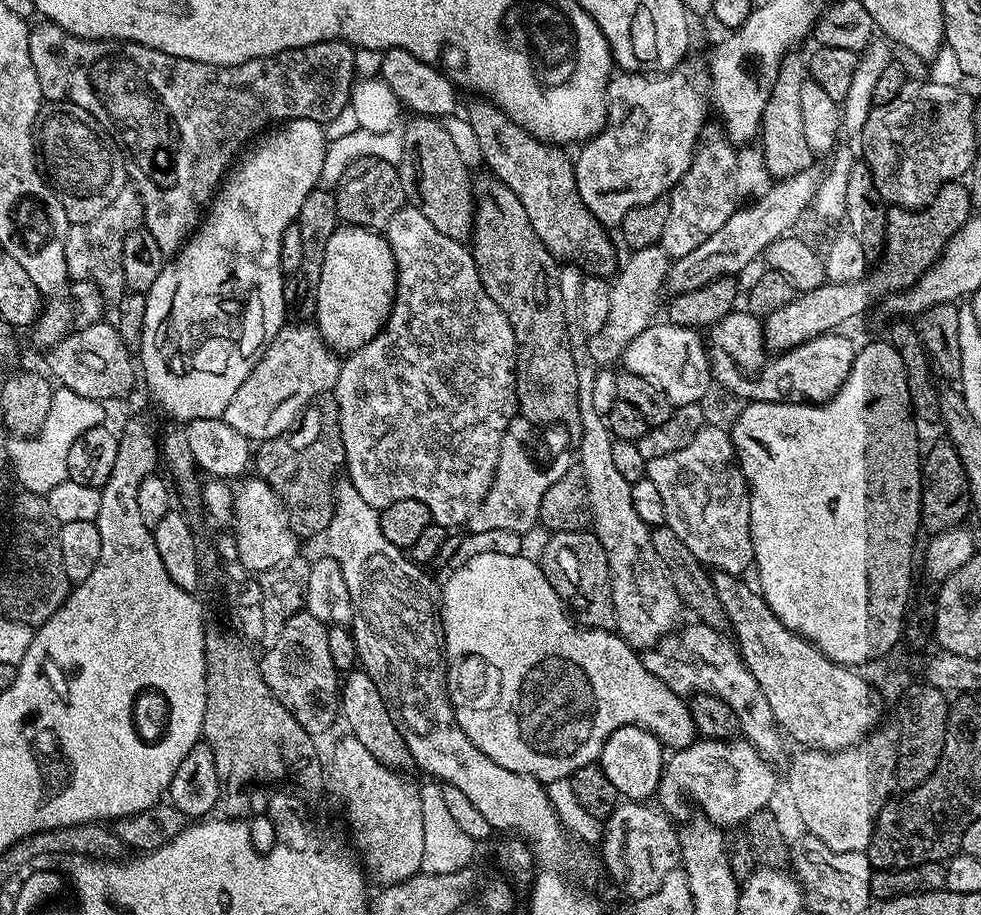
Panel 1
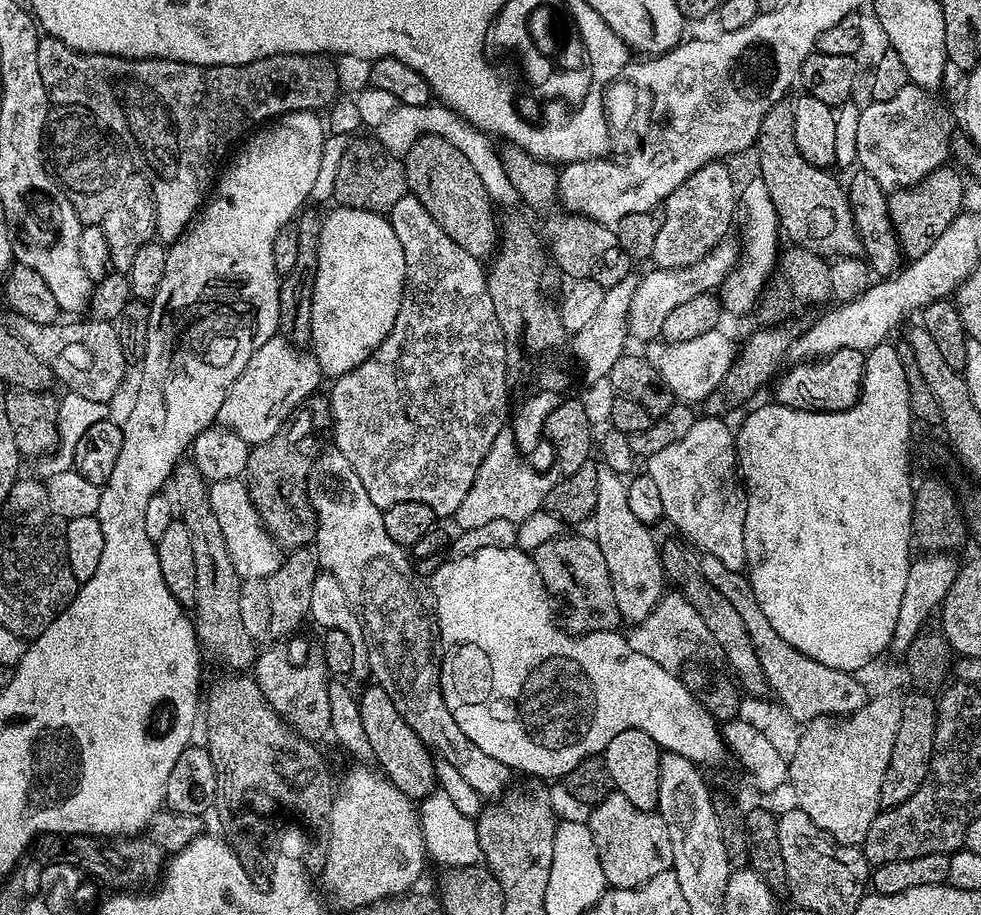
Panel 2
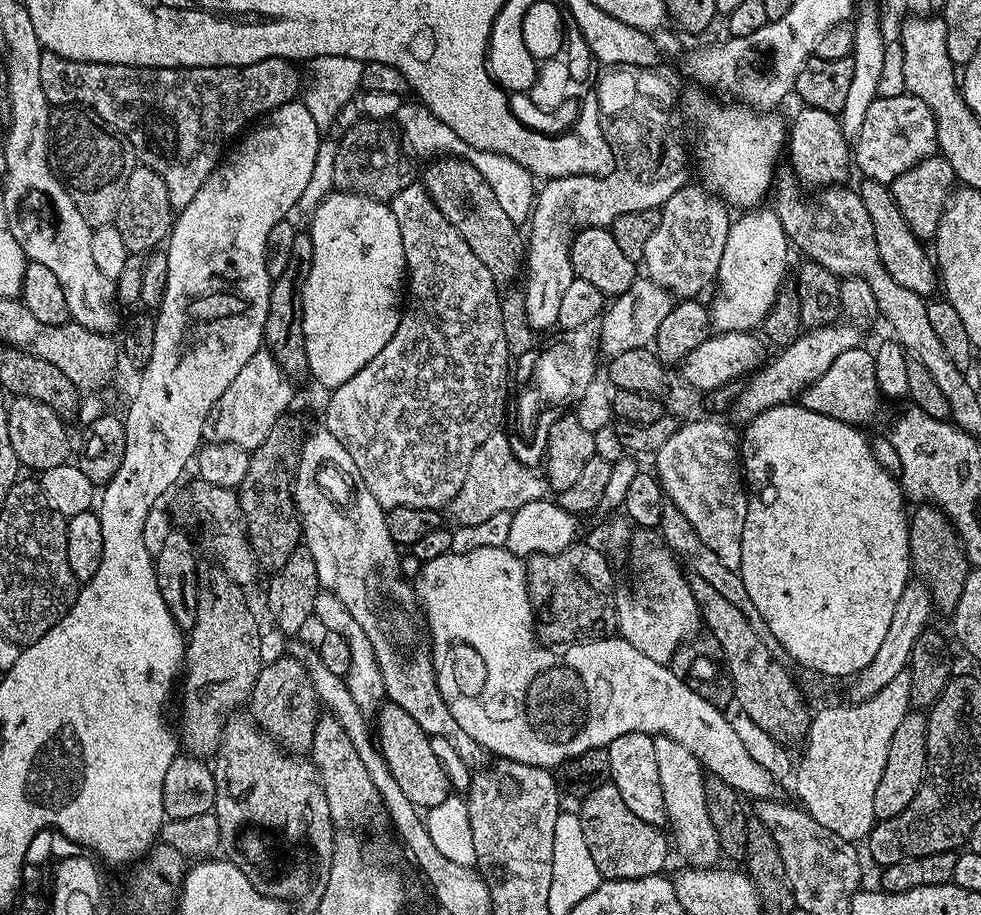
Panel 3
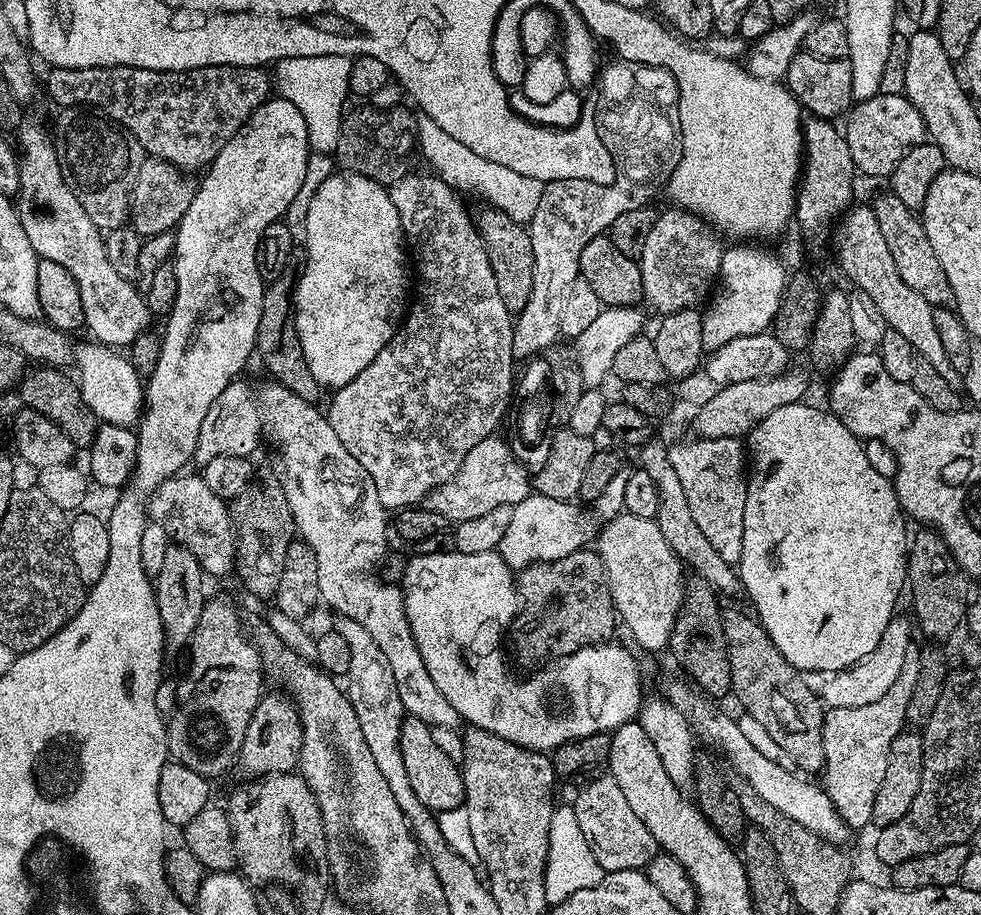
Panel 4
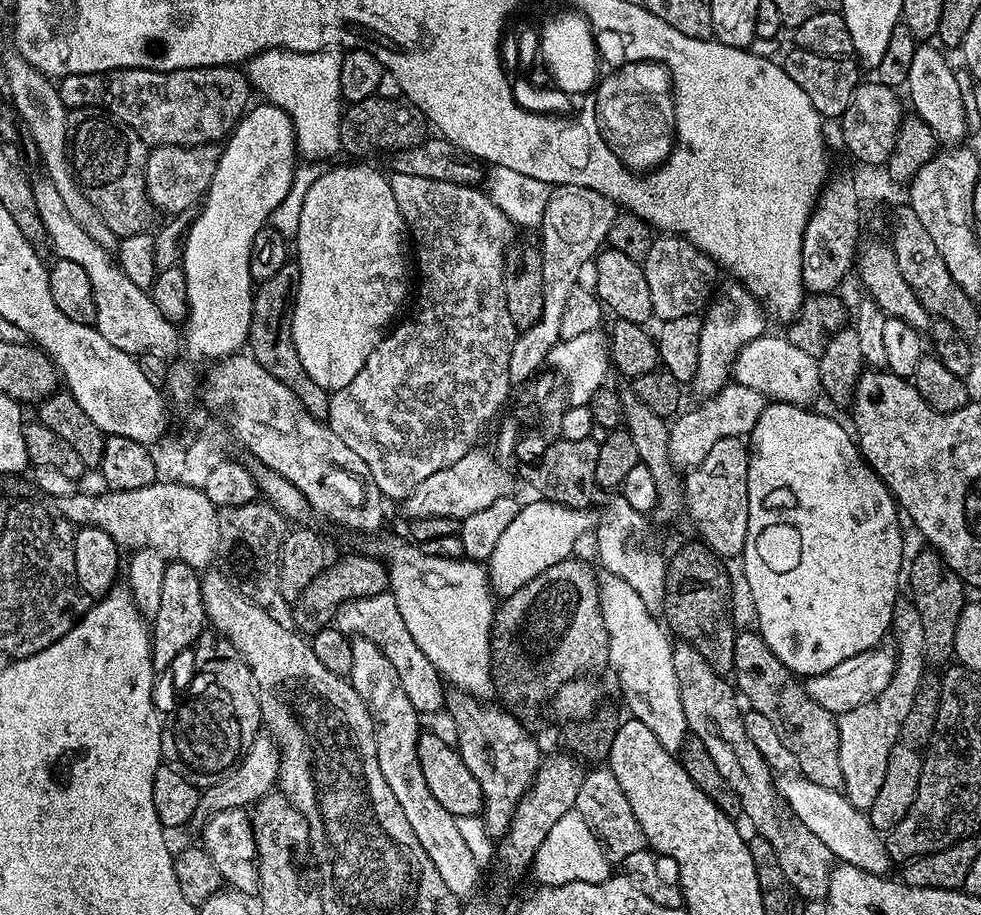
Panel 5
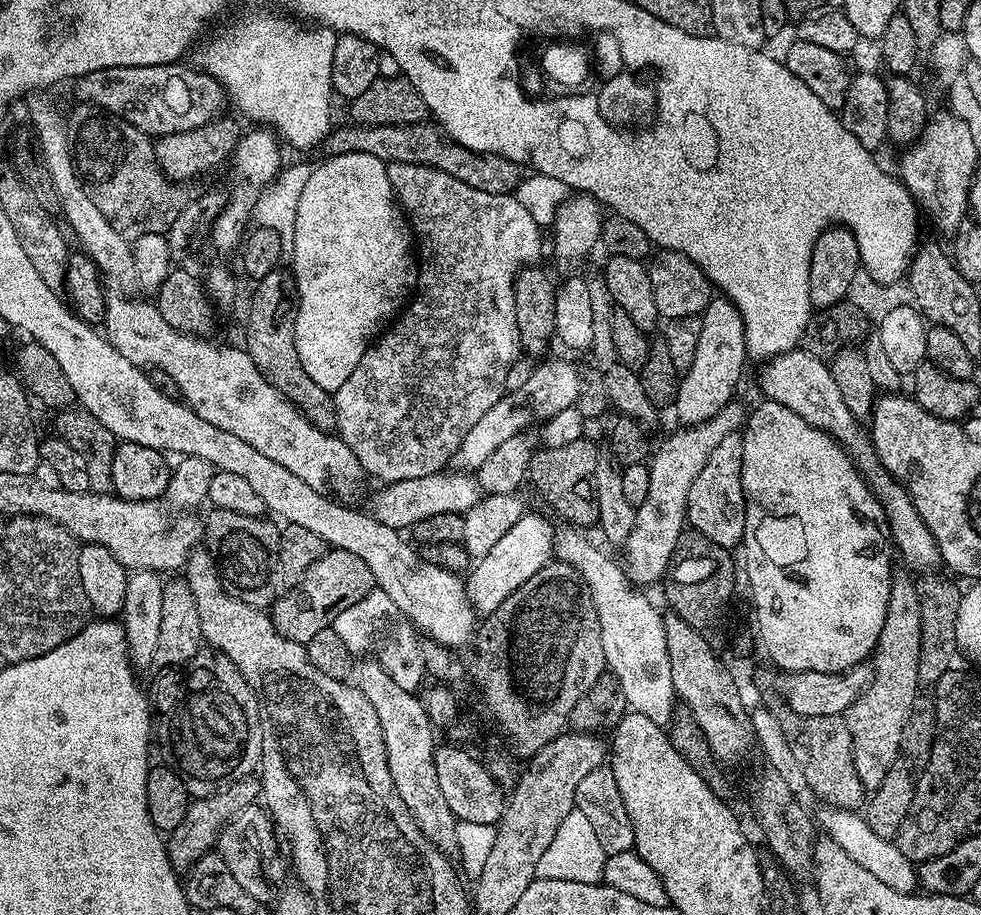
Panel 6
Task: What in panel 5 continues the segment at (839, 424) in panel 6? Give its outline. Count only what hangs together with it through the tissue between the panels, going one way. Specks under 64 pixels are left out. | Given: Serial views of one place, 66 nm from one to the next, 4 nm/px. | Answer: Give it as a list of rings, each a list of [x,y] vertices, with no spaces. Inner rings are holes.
[[[765,334],[740,348],[736,361],[732,364],[731,379],[742,386],[750,386],[750,390],[758,390],[769,401],[808,406],[816,392],[818,396],[820,365],[817,357],[792,345],[787,335]]]

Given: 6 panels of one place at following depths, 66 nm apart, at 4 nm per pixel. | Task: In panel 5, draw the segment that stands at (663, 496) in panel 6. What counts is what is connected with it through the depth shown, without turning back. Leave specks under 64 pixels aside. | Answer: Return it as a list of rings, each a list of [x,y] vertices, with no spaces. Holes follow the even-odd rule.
[[[729,382],[724,385],[722,391],[700,403],[704,404],[690,409],[689,412],[681,411],[671,421],[668,430],[670,458],[680,470],[695,468],[698,462],[702,462],[702,458],[706,458],[706,454],[710,454],[710,450],[714,450],[714,442],[722,442],[722,438],[751,437],[758,418],[762,418],[766,397],[758,390],[750,390],[750,386]]]

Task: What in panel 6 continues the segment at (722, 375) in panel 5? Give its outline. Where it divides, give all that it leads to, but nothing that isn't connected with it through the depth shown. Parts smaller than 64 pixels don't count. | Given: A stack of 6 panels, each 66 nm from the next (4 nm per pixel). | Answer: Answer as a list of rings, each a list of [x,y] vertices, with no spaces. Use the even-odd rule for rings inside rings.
[[[723,294],[713,295],[708,309],[700,316],[702,322],[702,334],[698,337],[698,350],[694,353],[694,363],[690,370],[683,373],[680,389],[676,392],[674,409],[680,415],[679,423],[687,426],[690,424],[701,424],[706,418],[714,418],[718,410],[722,410],[727,404],[733,403],[736,387],[740,384],[740,375],[744,372],[744,360],[749,359],[748,347],[746,346],[746,334],[742,314],[732,305],[731,300]]]

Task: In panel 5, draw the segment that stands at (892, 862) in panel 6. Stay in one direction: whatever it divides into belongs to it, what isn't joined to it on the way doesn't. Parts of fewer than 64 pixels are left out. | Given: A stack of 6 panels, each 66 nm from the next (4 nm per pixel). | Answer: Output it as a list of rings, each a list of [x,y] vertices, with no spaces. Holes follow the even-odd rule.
[[[799,774],[781,775],[775,781],[775,786],[788,809],[800,819],[802,826],[806,826],[810,834],[815,834],[839,863],[858,866],[858,870],[866,870],[875,876],[887,873],[890,857],[884,845],[884,836],[873,828],[863,811],[857,810],[846,799],[843,791],[818,786],[818,782],[810,782]]]

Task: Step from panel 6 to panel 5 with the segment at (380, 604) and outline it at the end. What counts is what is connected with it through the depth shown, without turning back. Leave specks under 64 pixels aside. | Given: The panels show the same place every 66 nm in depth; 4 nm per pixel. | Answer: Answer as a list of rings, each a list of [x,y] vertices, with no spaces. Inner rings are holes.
[[[387,591],[374,597],[362,597],[343,603],[335,614],[334,624],[349,638],[361,636],[374,642],[374,646],[378,646],[378,650],[390,658],[390,666],[398,670],[398,682],[402,682],[402,690],[406,690],[406,698],[414,702],[417,712],[427,714],[444,708],[445,681],[430,658],[418,650],[418,642],[410,638],[410,630],[406,630],[406,622],[402,622],[396,599]]]

